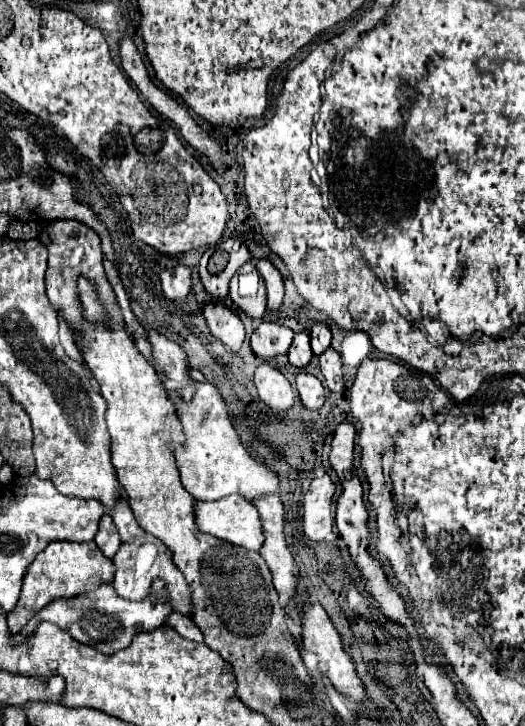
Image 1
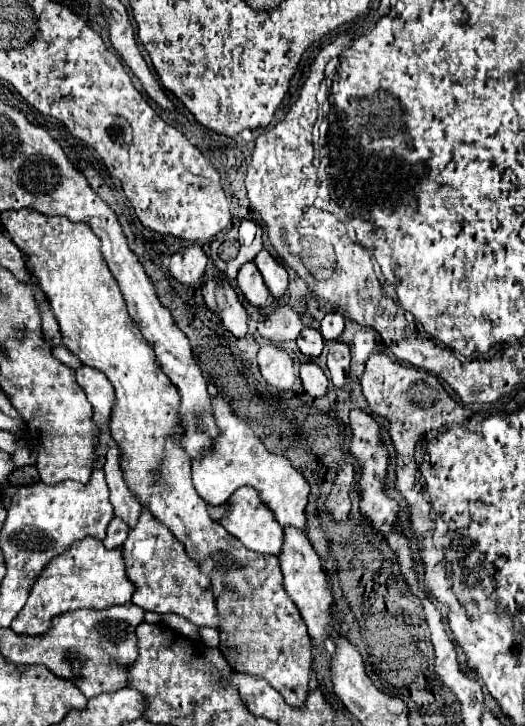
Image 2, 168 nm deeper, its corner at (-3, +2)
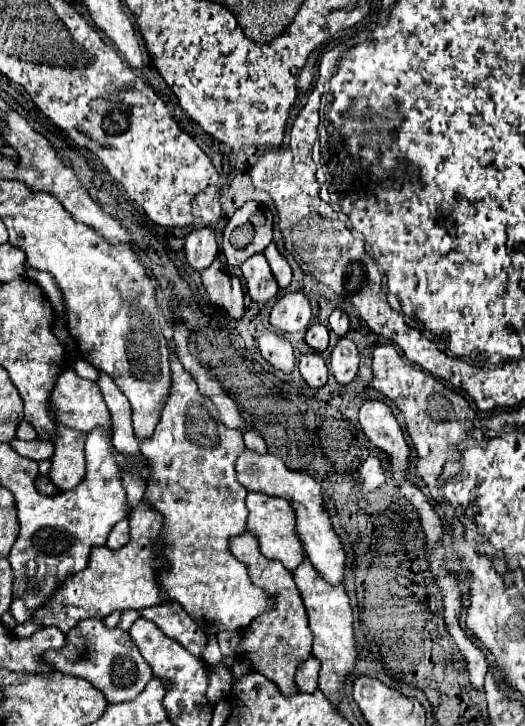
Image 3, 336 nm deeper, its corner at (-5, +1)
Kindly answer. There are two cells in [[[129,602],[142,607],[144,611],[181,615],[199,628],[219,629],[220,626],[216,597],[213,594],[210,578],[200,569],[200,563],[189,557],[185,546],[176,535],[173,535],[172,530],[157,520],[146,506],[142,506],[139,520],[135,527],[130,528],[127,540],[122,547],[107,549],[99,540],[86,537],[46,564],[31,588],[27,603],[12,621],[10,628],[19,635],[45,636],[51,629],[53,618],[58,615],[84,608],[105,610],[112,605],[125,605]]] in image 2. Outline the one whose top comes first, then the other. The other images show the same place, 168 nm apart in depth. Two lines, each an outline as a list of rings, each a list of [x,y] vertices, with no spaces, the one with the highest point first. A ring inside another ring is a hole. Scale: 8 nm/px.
[[[142,506],[135,527],[130,528],[122,553],[127,575],[136,587],[132,597],[134,605],[144,611],[181,615],[199,628],[219,629],[218,607],[210,578],[200,569],[200,563],[189,557],[172,530],[157,520],[146,506]]]
[[[93,537],[74,543],[69,550],[46,564],[35,580],[27,603],[12,621],[10,628],[19,635],[45,636],[51,629],[53,618],[76,609],[105,610],[112,605],[132,602],[136,587],[126,571],[122,547],[107,549]]]

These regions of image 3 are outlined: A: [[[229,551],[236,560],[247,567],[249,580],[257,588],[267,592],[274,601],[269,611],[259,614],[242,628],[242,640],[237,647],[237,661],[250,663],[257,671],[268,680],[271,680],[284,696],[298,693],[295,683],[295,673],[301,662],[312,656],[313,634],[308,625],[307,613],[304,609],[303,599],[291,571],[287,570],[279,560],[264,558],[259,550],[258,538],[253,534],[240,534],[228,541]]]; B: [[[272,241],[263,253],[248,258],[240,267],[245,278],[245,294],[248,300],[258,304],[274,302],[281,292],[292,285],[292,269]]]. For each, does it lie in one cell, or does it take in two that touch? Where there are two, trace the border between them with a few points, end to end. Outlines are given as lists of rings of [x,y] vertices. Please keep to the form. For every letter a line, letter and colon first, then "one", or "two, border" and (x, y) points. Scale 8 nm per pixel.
A: one
B: two, border (263, 253), (263, 257), (281, 291)

